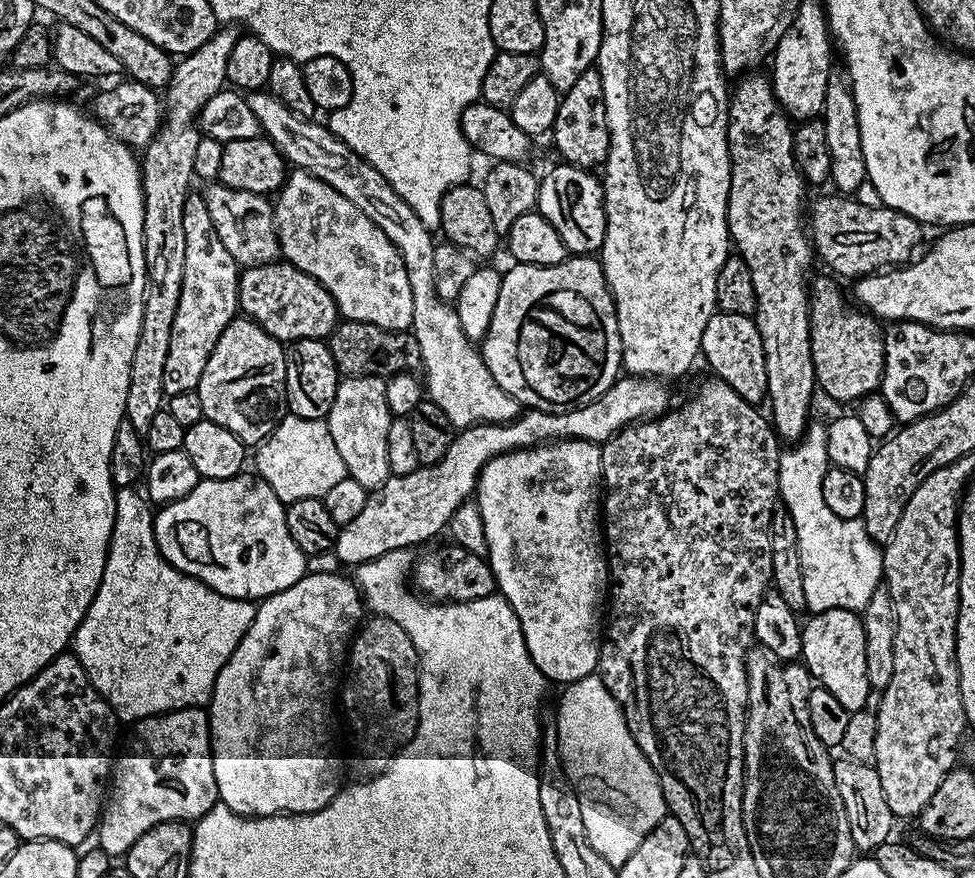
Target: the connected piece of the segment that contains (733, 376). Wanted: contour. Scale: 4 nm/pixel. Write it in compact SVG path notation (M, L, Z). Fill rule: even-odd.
M718 310L710 318L710 322L706 322L706 330L702 330L702 346L700 350L703 359L708 359L709 366L716 371L713 372L715 379L729 384L747 404L759 405L767 397L766 354L762 350L762 334L758 334L758 326L753 317Z

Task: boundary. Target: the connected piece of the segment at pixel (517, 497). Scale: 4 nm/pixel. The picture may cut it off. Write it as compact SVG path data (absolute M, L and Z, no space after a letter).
M558 440L546 444L538 444L534 448L518 448L514 452L504 452L501 456L495 456L492 461L480 471L476 479L474 501L480 507L482 522L485 526L488 553L486 559L492 565L492 572L496 576L496 587L499 595L508 601L514 610L518 622L522 626L522 634L526 642L526 650L530 650L530 658L534 666L538 666L545 681L557 680L560 686L567 686L578 682L582 678L593 675L600 667L601 633L596 633L596 611L600 603L605 603L606 589L610 584L608 575L608 558L606 555L606 541L602 531L602 504L598 499L598 493L602 488L602 469L600 466L599 443L591 440Z

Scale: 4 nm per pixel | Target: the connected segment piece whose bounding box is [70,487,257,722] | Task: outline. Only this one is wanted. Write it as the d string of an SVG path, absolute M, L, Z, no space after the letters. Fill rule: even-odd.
M135 487L117 488L116 490L114 530L110 538L102 582L94 594L94 602L90 602L90 606L86 610L86 618L82 618L82 622L78 626L76 635L72 637L70 645L71 651L78 658L78 662L82 662L89 682L96 688L99 696L112 707L112 711L116 713L117 721L120 722L123 722L123 720L139 722L148 719L150 716L159 716L165 712L176 712L180 708L198 708L207 705L212 699L214 682L218 678L222 666L226 666L230 654L234 654L238 642L242 642L242 638L250 630L257 610L257 605L253 601L239 600L238 598L230 598L229 596L218 594L218 590L214 590L210 586L203 584L202 581L196 580L193 576L187 576L184 572L176 569L158 550L158 542L154 538L153 505L146 499L143 491L136 491Z

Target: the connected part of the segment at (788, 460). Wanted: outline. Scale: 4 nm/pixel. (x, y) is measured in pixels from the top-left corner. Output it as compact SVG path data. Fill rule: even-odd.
M809 423L808 429L792 448L780 458L780 490L779 499L783 507L794 518L794 526L798 529L798 550L802 558L802 586L806 590L807 611L825 612L841 608L859 613L870 602L874 590L881 587L884 575L884 558L881 545L874 543L864 529L863 519L843 520L832 513L822 498L822 478L829 470L828 451L826 450L827 427L823 423Z

